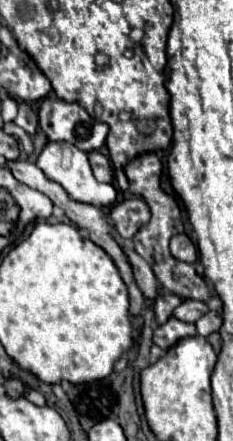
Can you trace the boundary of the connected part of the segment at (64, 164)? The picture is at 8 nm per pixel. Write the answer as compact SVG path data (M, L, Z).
M48 143L42 151L42 155L38 157L36 163L44 175L56 183L60 183L64 187L64 191L68 191L68 195L72 199L76 199L78 203L88 203L94 207L112 207L112 203L116 203L118 193L114 189L114 185L106 185L106 183L98 183L92 175L90 163L88 163L88 155L84 151L80 151L76 145L70 143Z

